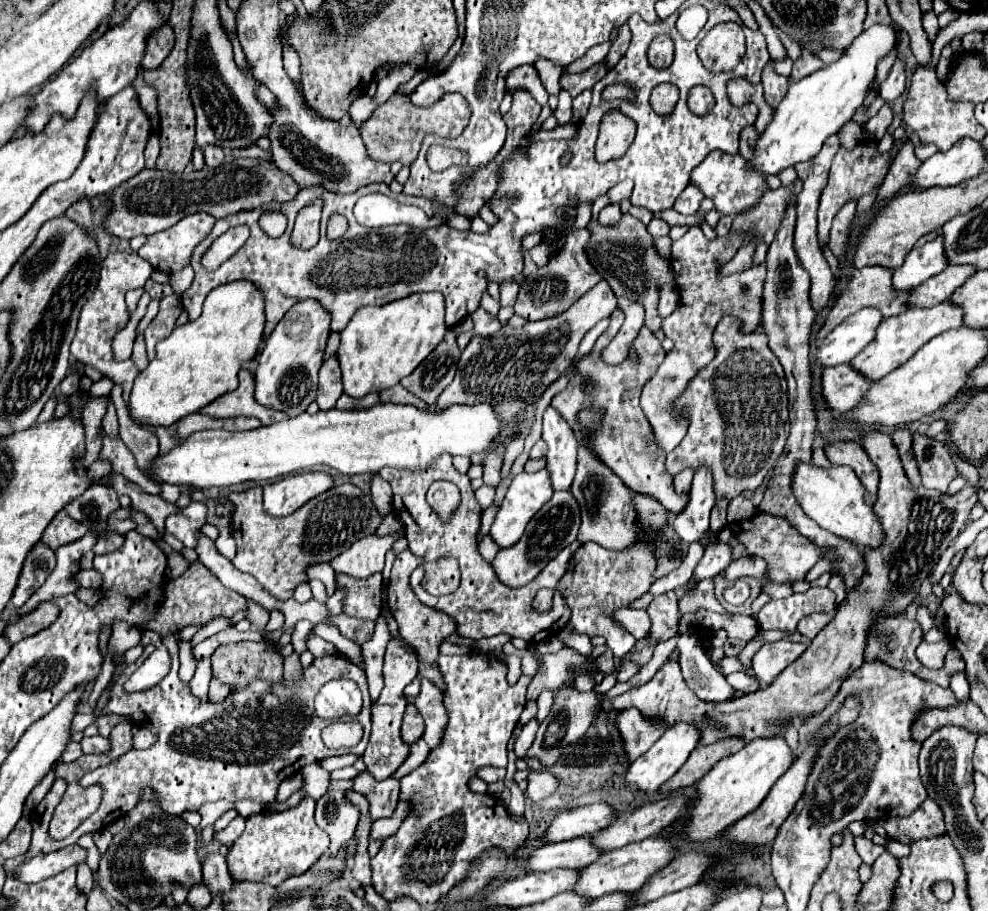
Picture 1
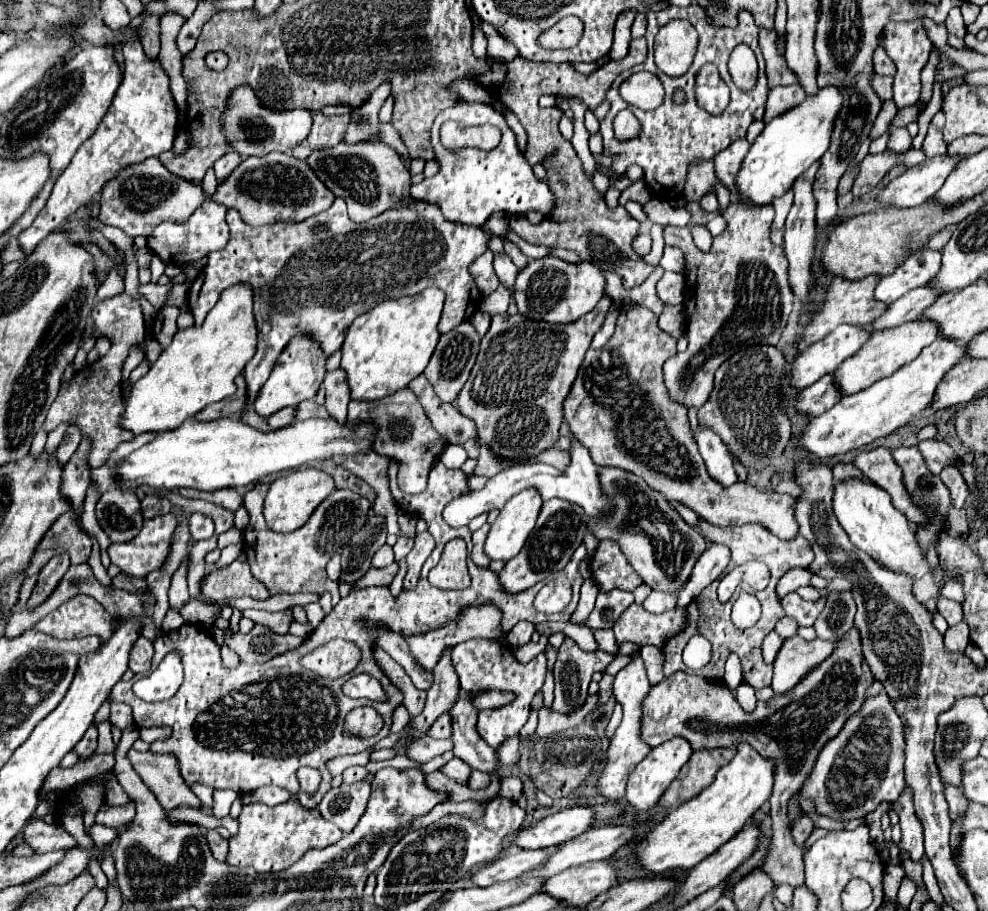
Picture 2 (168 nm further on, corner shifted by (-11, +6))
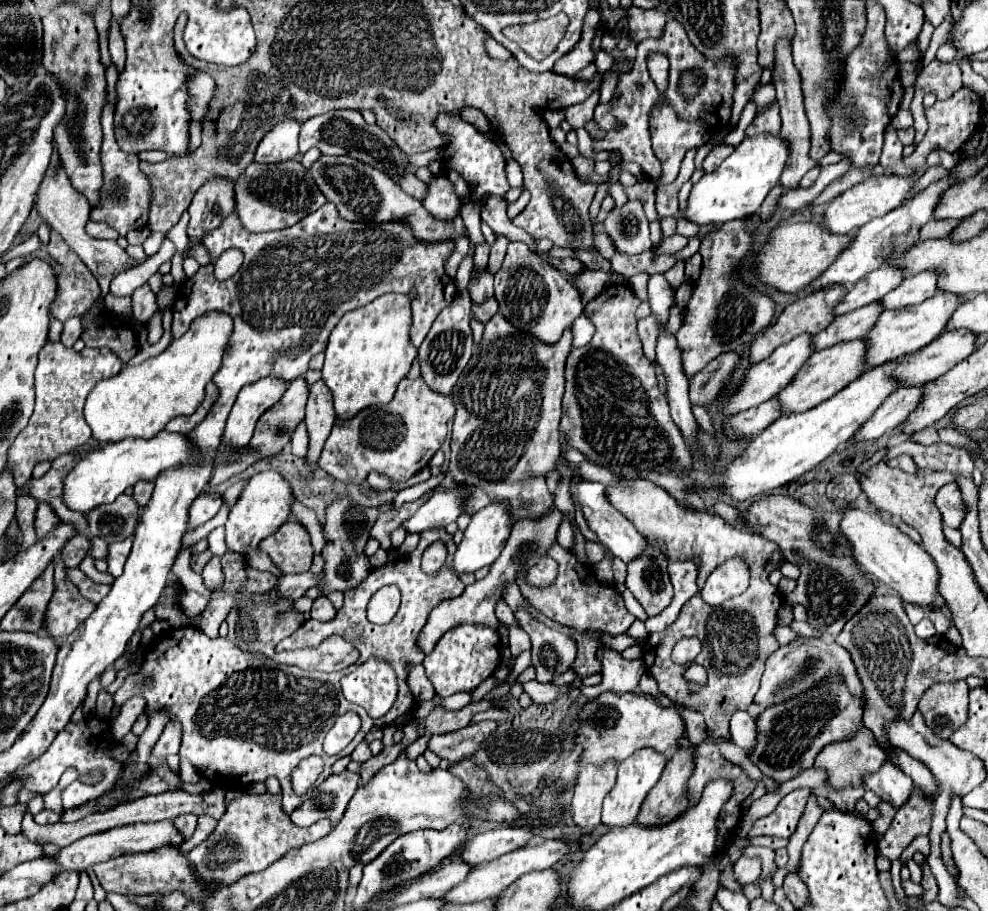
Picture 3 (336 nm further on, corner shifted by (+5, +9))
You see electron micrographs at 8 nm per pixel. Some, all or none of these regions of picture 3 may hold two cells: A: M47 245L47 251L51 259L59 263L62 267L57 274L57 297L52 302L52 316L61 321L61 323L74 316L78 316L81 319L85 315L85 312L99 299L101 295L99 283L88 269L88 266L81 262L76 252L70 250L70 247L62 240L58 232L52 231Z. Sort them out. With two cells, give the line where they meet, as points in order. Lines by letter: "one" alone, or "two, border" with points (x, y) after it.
A: one

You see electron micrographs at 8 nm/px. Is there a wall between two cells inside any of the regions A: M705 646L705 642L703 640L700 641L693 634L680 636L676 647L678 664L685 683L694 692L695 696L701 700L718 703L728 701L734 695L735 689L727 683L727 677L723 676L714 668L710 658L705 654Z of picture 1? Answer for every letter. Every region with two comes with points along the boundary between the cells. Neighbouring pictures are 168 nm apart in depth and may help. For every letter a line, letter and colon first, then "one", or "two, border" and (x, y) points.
A: one

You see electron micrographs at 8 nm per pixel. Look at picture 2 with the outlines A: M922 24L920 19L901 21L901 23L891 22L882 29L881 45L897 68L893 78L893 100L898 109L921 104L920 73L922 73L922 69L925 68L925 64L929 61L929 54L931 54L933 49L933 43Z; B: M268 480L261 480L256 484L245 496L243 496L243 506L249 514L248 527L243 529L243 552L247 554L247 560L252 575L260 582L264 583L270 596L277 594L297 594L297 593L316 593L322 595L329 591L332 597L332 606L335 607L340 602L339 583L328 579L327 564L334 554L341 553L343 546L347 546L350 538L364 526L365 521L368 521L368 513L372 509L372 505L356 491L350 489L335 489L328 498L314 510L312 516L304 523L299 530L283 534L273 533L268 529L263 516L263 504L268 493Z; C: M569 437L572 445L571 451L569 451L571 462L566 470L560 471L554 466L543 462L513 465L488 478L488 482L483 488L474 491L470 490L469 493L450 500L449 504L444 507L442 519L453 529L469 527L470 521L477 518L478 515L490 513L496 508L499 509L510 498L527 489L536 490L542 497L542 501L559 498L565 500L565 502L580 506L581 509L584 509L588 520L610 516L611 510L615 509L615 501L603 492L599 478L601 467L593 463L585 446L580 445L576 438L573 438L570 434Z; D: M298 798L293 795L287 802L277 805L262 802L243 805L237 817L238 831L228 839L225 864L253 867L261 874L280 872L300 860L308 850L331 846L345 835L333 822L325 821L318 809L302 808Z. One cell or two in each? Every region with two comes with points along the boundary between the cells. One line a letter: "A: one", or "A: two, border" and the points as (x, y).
A: one
B: one
C: one
D: one

